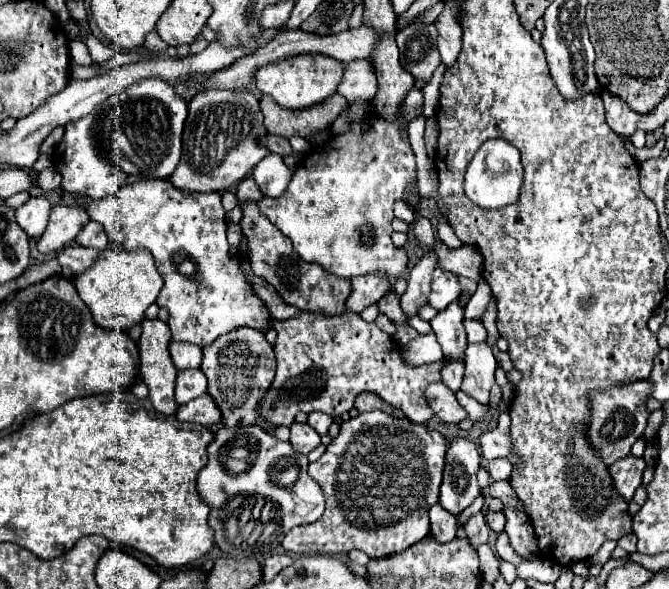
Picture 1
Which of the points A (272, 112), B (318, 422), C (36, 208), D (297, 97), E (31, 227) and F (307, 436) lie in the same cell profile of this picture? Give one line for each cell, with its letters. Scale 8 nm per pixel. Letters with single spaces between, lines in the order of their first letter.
A
B
C E
D
F

